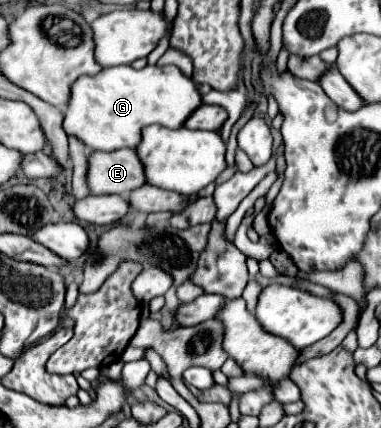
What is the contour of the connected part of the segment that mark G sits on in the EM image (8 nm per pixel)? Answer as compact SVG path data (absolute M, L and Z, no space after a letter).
M131 66L103 68L95 76L81 76L71 92L71 102L65 112L63 128L67 134L77 136L93 150L113 152L119 148L137 148L141 142L141 130L149 124L161 124L165 128L181 128L185 120L203 104L197 84L185 76L177 66L145 66L143 70L133 70Z

